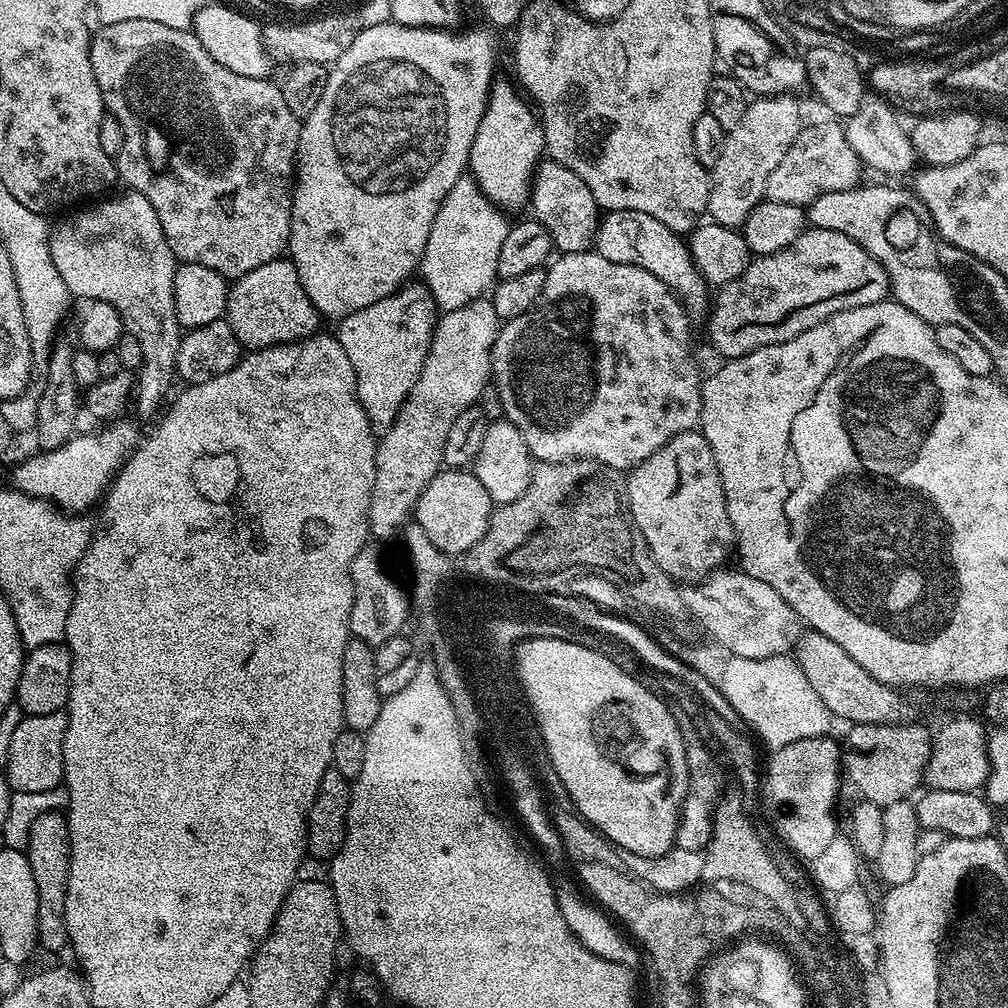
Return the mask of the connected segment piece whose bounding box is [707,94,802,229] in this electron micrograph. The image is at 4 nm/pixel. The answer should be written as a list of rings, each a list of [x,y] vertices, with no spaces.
[[[792,94],[762,96],[749,103],[742,122],[734,126],[724,138],[722,154],[710,169],[712,189],[708,195],[707,215],[727,228],[739,229],[746,219],[765,199],[766,182],[800,136],[800,104]]]

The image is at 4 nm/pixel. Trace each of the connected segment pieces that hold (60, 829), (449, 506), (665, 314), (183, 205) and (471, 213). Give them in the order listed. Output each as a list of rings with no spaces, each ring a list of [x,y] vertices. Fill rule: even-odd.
[[[63,811],[38,814],[30,826],[28,835],[28,861],[30,870],[34,870],[34,882],[38,886],[38,941],[39,947],[65,948],[69,947],[68,927],[66,926],[66,890],[70,874],[70,858],[72,843],[68,829],[68,817]]]
[[[443,469],[419,496],[413,515],[419,526],[417,529],[435,551],[461,555],[482,538],[493,508],[486,488],[478,482],[475,473],[463,469]]]
[[[595,250],[557,255],[551,261],[547,274],[542,294],[537,298],[535,306],[526,314],[507,321],[501,327],[492,347],[491,379],[502,398],[504,416],[511,424],[518,426],[533,457],[540,462],[577,458],[597,460],[607,468],[631,470],[646,458],[650,458],[650,454],[657,452],[670,438],[693,431],[700,422],[702,375],[700,376],[699,370],[696,369],[696,360],[692,357],[692,332],[688,329],[690,313],[680,297],[675,296],[661,280],[654,278],[650,270],[635,268],[632,264],[610,262],[610,258],[602,258]]]
[[[137,18],[133,21],[114,22],[113,25],[103,25],[92,38],[90,46],[90,62],[94,70],[94,78],[98,82],[101,92],[104,94],[105,109],[111,115],[119,120],[124,128],[124,145],[117,156],[116,171],[121,181],[125,180],[127,187],[133,192],[142,194],[146,198],[146,202],[150,202],[150,206],[154,206],[154,210],[158,214],[158,222],[162,226],[162,234],[166,238],[166,242],[170,246],[170,250],[176,255],[177,261],[186,264],[197,264],[198,266],[206,266],[210,270],[214,270],[218,275],[225,278],[239,278],[245,276],[250,270],[258,270],[258,266],[266,266],[266,262],[277,259],[287,249],[288,235],[292,232],[292,189],[294,187],[294,177],[296,175],[296,151],[298,150],[298,142],[300,141],[300,125],[297,113],[290,110],[290,106],[286,102],[286,98],[282,94],[280,84],[274,82],[271,84],[271,79],[265,78],[246,78],[242,74],[234,74],[234,70],[226,70],[226,66],[222,66],[218,62],[214,62],[214,58],[210,58],[210,54],[206,50],[206,46],[202,46],[202,42],[198,42],[195,31],[184,29],[175,29],[171,26],[164,26],[161,22],[143,21],[142,18]],[[156,124],[168,124],[168,136],[164,136],[164,132]]]
[[[471,175],[460,176],[458,182],[450,186],[434,218],[434,226],[430,226],[430,238],[419,266],[419,271],[424,272],[423,283],[432,291],[441,313],[458,310],[458,306],[481,299],[493,287],[498,254],[510,227],[510,220],[504,216],[507,215],[484,197]]]

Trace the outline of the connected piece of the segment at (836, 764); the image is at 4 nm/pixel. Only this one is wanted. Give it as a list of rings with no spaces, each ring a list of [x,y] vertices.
[[[819,735],[816,737],[806,737],[802,738],[800,741],[790,742],[789,745],[782,746],[781,748],[775,749],[771,753],[772,757],[768,760],[768,776],[766,772],[766,800],[773,804],[776,807],[776,812],[780,817],[777,818],[775,827],[778,829],[780,827],[780,832],[784,835],[784,840],[789,844],[790,847],[793,848],[794,851],[797,852],[798,855],[801,856],[805,862],[814,861],[817,858],[818,854],[825,849],[824,844],[830,846],[832,842],[838,837],[838,830],[836,830],[836,795],[840,792],[840,776],[842,780],[842,748],[835,744],[834,741],[831,740],[831,735]]]

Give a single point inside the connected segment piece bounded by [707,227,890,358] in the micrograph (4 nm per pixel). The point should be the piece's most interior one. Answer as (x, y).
(779, 296)

